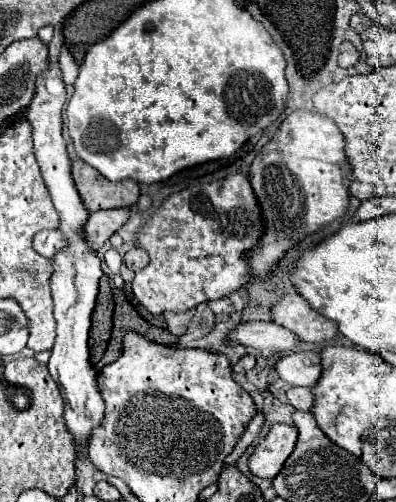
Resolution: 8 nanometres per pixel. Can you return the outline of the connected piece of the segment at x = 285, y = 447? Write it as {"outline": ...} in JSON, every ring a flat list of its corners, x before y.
{"outline":[[272,424,268,434,262,438,262,442,254,448,252,456,248,458,248,468,258,478,272,480,286,458,292,454,294,444,298,438,298,430,288,424]]}

